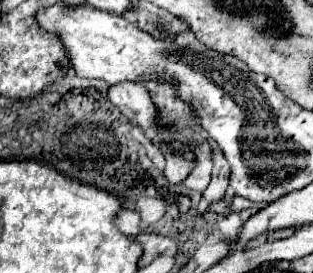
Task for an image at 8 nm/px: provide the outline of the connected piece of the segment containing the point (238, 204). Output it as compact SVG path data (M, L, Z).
M233 196L233 198L231 198L231 204L229 204L229 210L231 210L231 212L241 212L243 208L249 208L249 206L253 206L253 208L263 208L265 204L255 204L255 202L251 204L251 202L245 200L245 198Z

